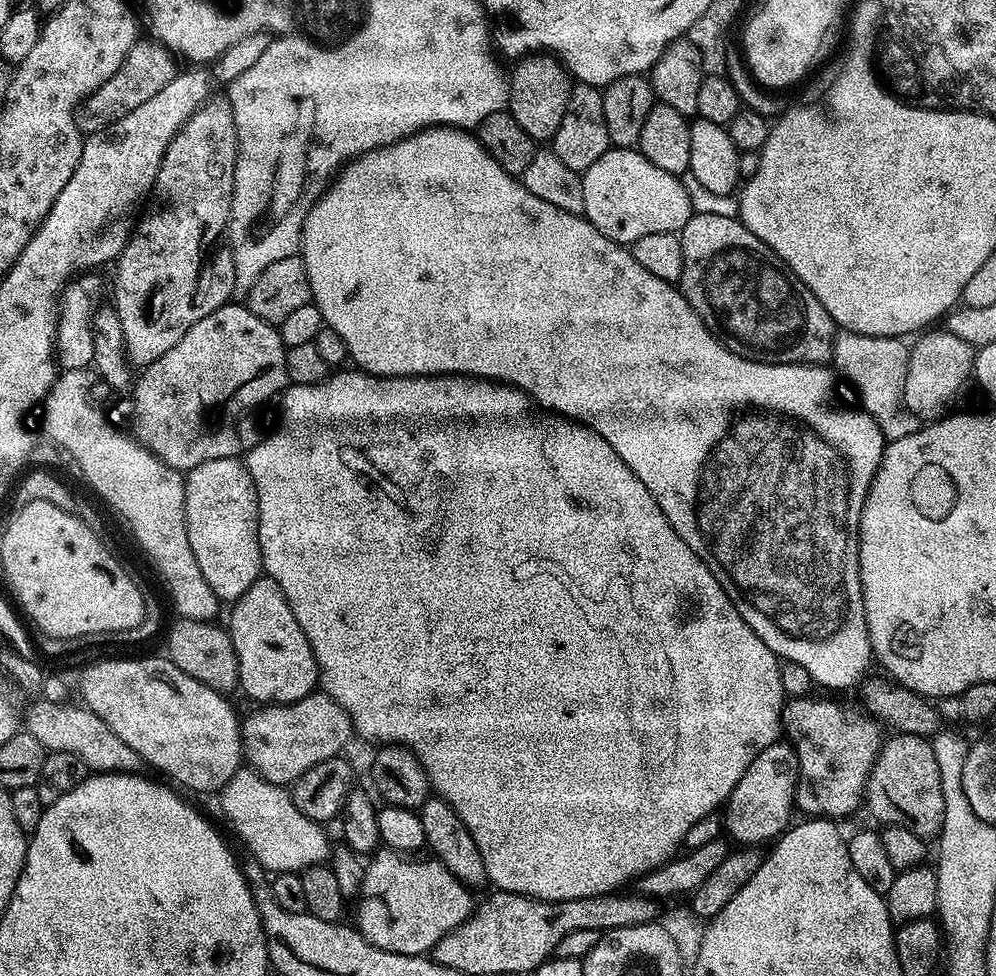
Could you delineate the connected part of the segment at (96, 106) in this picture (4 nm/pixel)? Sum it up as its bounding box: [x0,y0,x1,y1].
[86,42,178,133]

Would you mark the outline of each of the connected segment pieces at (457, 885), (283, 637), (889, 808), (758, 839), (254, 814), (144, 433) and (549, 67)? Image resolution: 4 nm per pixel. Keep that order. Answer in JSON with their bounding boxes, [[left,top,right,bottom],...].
[[354,850,473,956],[226,574,319,706],[866,734,944,838],[684,742,800,849],[218,766,330,874],[132,302,290,474],[508,52,573,142]]

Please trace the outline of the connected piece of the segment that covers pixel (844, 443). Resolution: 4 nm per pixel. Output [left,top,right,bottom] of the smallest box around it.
[299,126,886,688]

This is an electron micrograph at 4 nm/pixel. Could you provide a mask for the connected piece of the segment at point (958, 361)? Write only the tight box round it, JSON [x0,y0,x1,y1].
[904,330,974,422]

